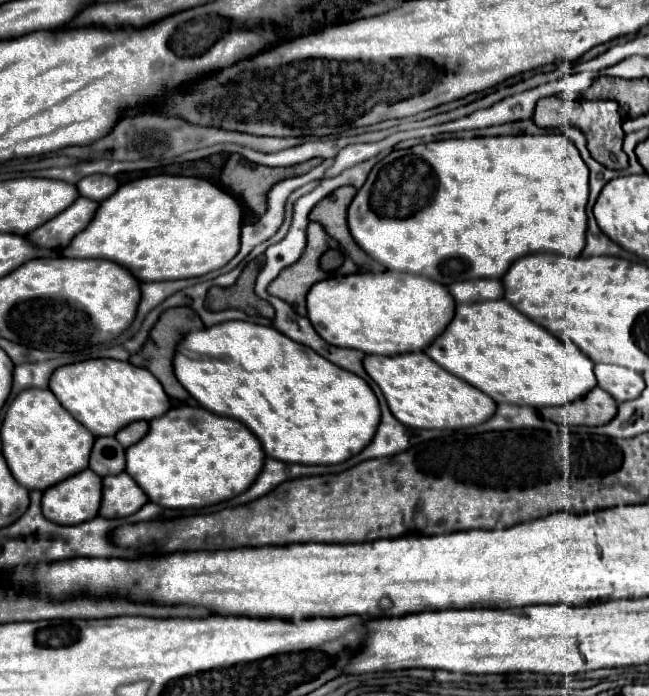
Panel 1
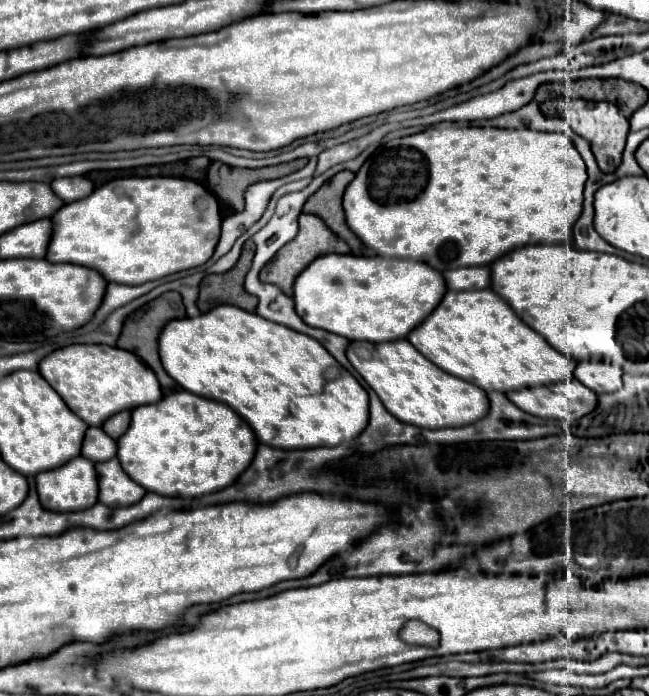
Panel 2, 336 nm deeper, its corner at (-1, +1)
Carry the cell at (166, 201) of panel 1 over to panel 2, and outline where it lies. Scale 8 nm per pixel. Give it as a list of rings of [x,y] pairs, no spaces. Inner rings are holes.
[[[117,178],[95,188],[85,200],[63,204],[53,222],[47,246],[49,262],[69,262],[97,270],[107,282],[145,284],[181,270],[205,264],[221,234],[221,216],[215,196],[201,184],[187,178]]]

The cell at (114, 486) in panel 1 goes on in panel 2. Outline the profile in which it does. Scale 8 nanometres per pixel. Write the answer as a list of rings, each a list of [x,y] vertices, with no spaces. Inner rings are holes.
[[[117,458],[97,462],[95,470],[99,476],[99,502],[117,508],[135,504],[137,500],[141,500],[141,496],[145,496],[145,488],[141,488],[123,472]]]

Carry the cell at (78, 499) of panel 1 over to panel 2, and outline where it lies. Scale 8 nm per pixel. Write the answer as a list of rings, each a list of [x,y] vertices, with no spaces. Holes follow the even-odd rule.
[[[75,456],[69,464],[35,476],[39,500],[55,512],[85,510],[97,502],[97,472],[91,460]]]

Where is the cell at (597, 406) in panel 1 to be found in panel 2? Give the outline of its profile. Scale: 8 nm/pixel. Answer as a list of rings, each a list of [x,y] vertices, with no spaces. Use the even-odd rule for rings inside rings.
[[[565,380],[561,384],[533,386],[507,394],[521,410],[557,420],[579,420],[597,406],[597,394],[585,388],[579,380]]]

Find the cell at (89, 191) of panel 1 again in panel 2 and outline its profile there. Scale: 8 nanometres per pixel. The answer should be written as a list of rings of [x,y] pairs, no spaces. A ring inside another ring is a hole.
[[[83,176],[55,178],[51,182],[51,188],[53,188],[53,192],[57,192],[57,196],[61,196],[63,202],[73,202],[73,200],[85,198],[93,192],[93,184]]]

